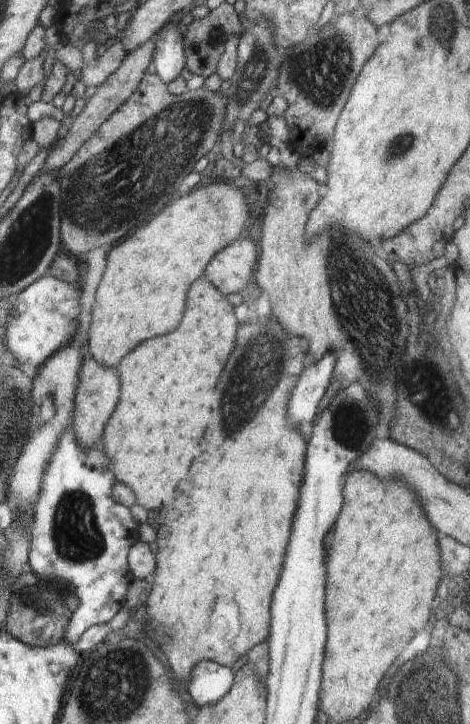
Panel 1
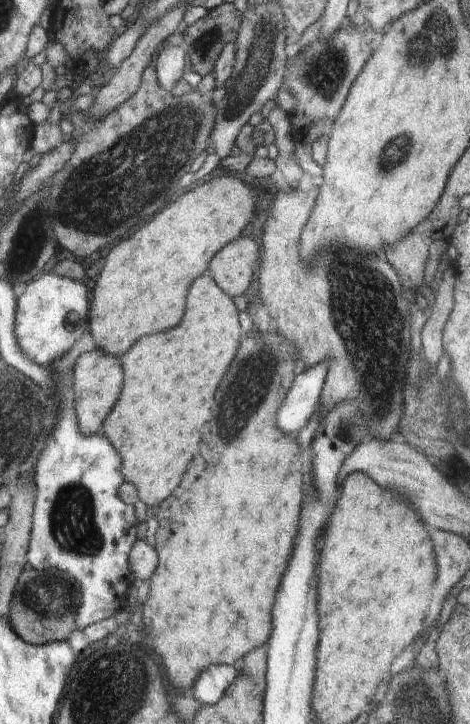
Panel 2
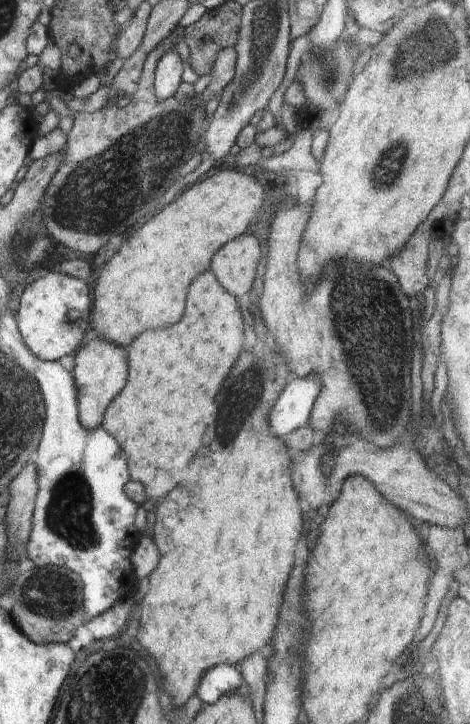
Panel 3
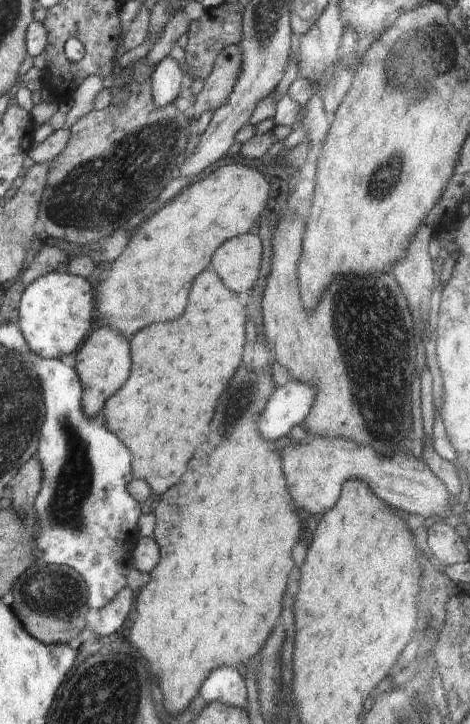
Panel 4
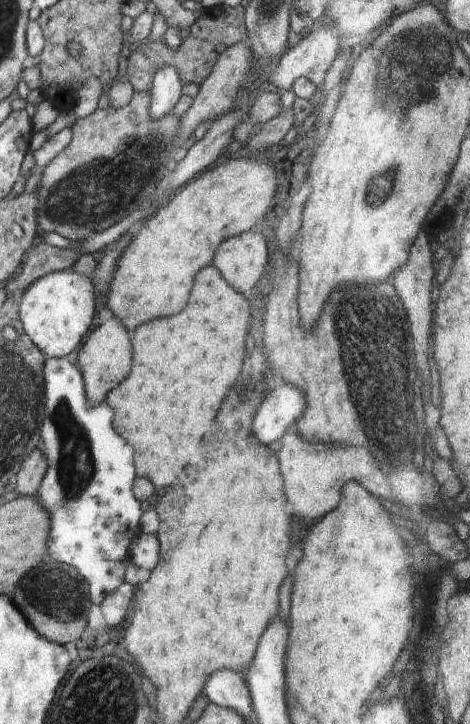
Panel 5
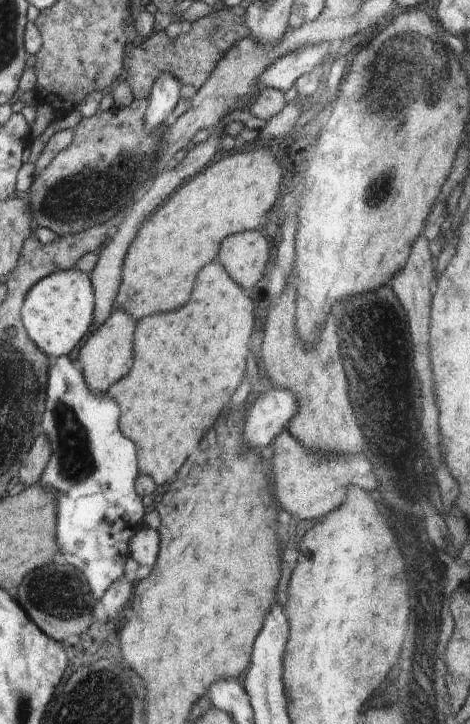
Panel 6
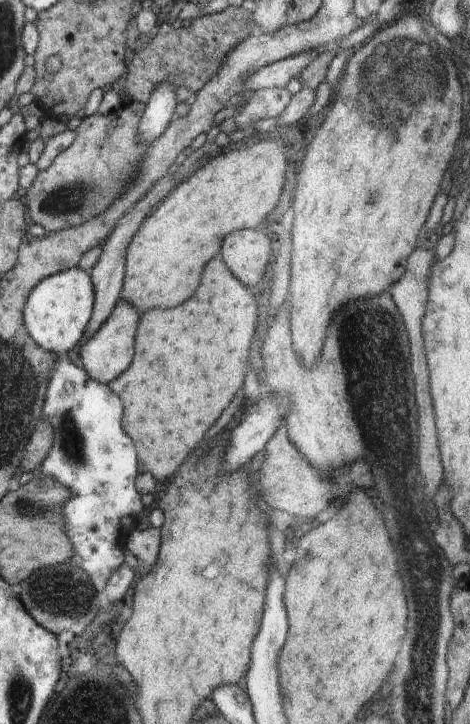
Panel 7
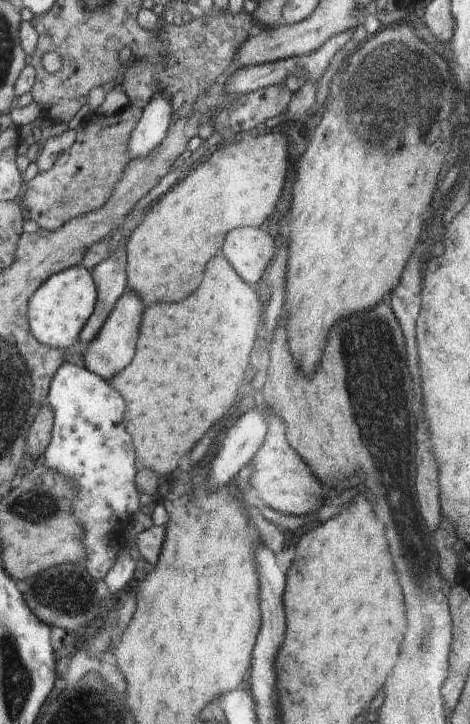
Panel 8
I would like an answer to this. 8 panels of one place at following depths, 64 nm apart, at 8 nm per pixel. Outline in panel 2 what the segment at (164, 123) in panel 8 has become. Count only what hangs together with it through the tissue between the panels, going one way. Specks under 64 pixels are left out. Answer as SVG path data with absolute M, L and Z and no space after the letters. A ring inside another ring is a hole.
M166 45L154 60L158 84L164 90L171 91L176 83L183 78L186 51L184 45Z

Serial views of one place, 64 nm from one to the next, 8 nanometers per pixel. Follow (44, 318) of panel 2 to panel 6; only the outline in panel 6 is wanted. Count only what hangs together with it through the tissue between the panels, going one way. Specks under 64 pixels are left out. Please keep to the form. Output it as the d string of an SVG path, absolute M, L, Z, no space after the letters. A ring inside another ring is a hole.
M80 270L56 271L28 290L21 311L22 322L34 344L51 359L72 352L93 322L95 298L91 275Z

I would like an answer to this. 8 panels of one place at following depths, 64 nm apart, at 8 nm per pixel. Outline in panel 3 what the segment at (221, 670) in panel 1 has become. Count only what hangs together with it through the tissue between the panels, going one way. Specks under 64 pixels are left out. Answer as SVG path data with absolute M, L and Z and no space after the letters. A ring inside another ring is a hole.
M218 665L202 676L196 694L204 703L214 704L222 694L242 688L243 678L235 665Z

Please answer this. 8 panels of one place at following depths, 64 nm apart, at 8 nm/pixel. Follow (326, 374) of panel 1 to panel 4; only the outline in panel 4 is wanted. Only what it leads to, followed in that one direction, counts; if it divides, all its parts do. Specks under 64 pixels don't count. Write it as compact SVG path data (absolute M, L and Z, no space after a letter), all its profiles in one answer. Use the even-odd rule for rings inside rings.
M294 379L276 387L258 420L262 438L276 441L283 436L288 437L294 426L302 426L304 418L311 412L315 396L316 388L312 384Z

